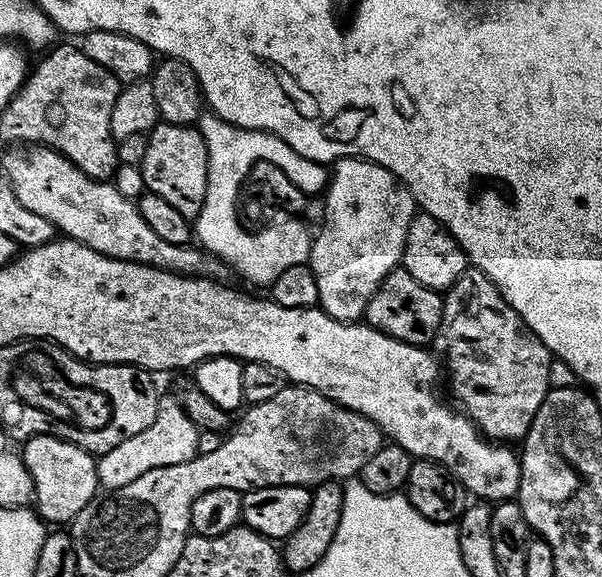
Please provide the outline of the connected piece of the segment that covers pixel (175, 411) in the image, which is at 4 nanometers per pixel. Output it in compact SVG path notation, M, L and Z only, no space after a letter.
M160 397L157 416L153 424L145 428L145 432L137 432L137 436L117 444L117 448L109 448L109 452L98 455L95 467L100 487L107 492L125 488L125 484L133 484L137 476L145 476L145 472L153 468L165 468L169 464L185 464L185 460L194 458L199 453L197 448L199 432L193 420L189 420L189 416L184 412L178 397Z

